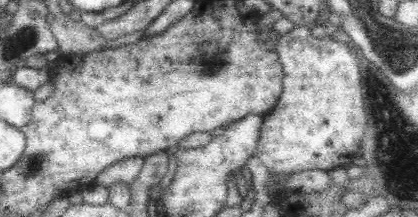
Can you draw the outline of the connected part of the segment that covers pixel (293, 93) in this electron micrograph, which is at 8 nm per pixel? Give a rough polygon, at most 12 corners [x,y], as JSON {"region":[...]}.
{"region":[[295,26],[256,153],[270,196],[347,167],[367,120],[351,45]]}

